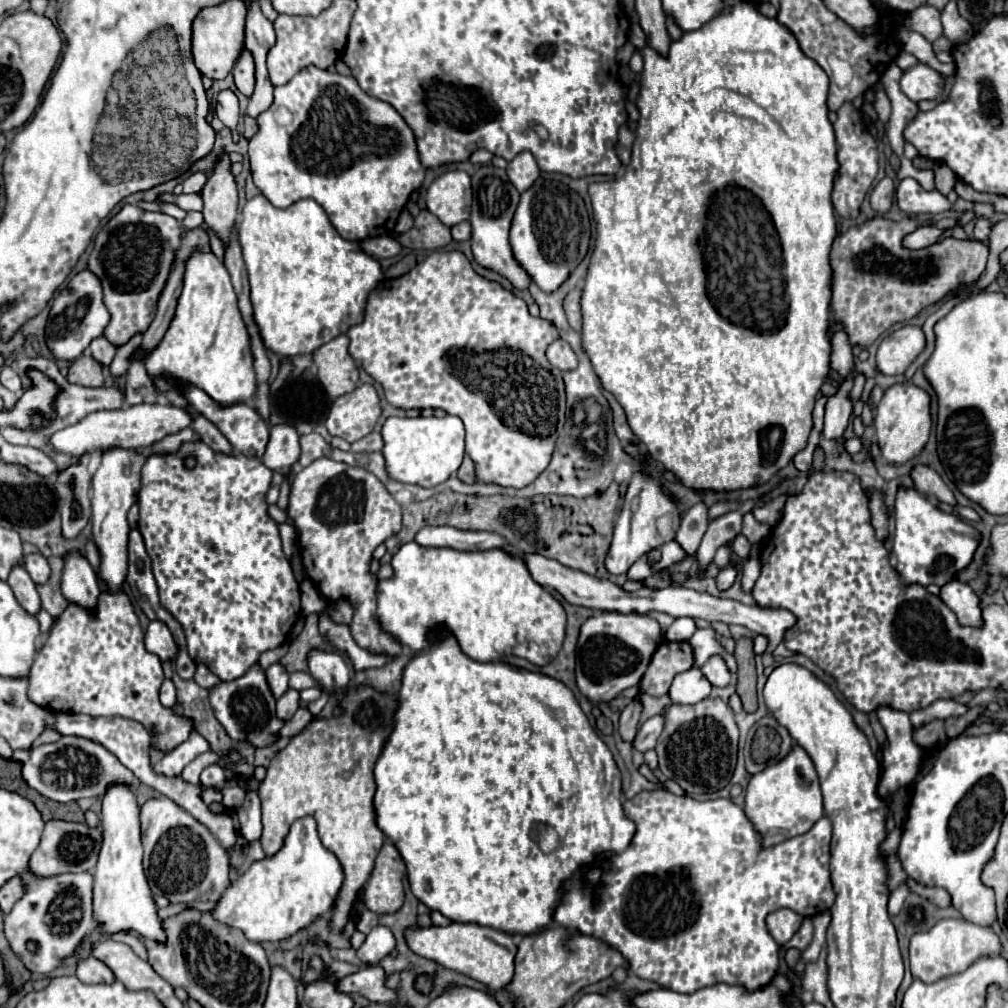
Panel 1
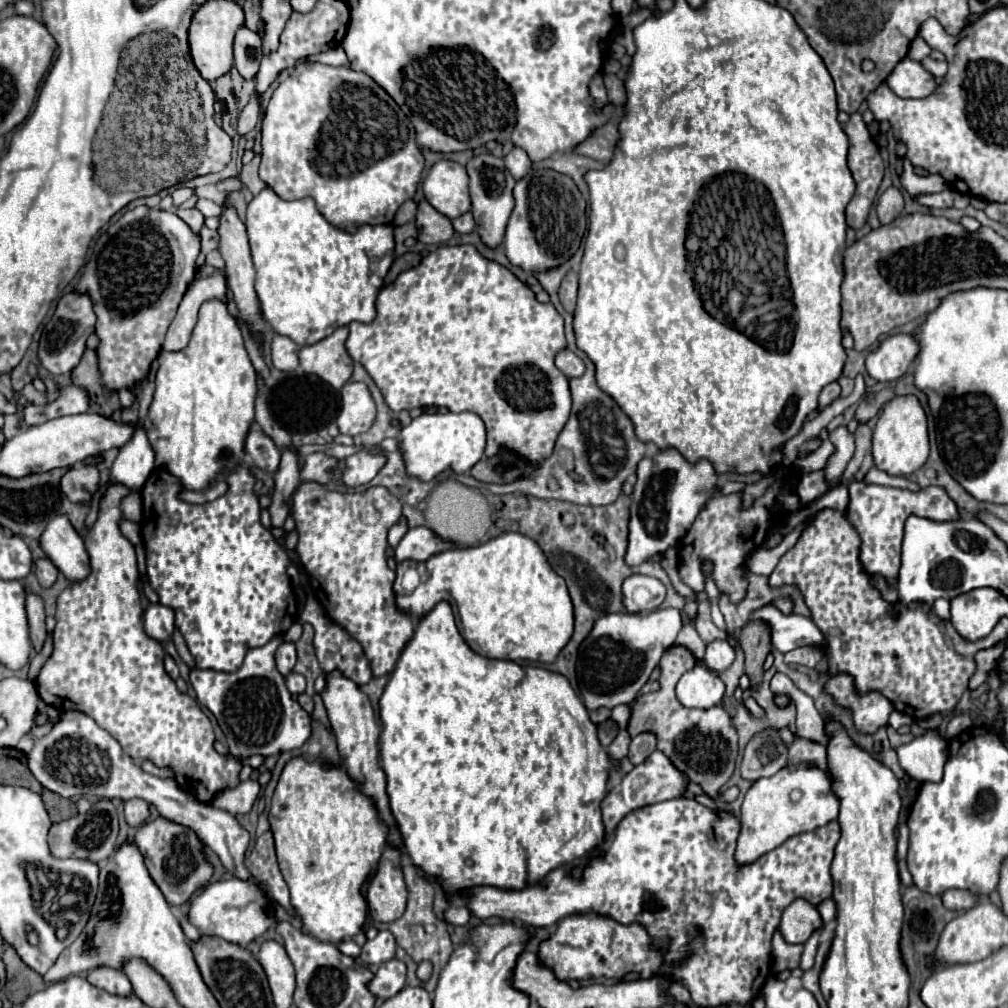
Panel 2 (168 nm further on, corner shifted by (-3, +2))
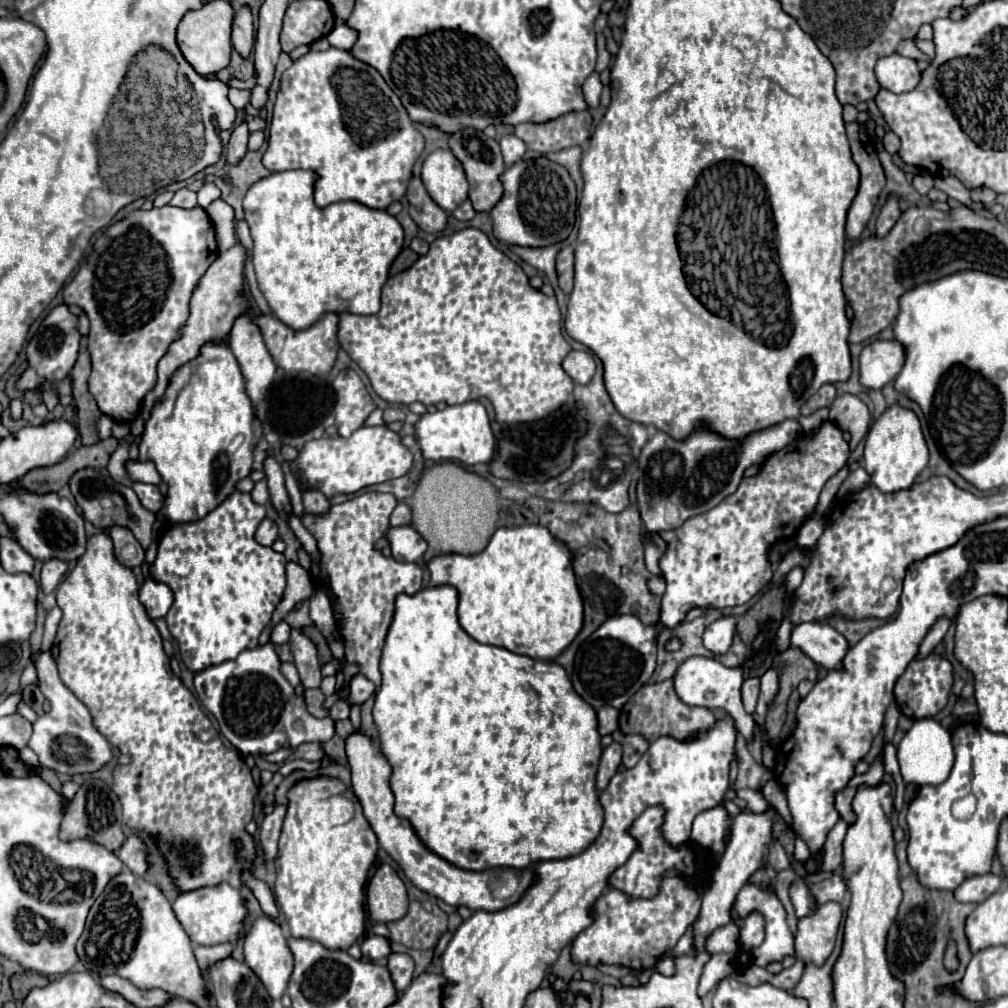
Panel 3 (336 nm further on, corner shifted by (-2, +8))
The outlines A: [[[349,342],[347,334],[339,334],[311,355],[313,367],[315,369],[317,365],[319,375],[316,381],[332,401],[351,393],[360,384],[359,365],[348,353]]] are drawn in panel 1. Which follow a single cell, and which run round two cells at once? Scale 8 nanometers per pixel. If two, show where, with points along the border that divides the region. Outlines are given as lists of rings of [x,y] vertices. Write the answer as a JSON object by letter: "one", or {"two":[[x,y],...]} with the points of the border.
{"A":"one"}

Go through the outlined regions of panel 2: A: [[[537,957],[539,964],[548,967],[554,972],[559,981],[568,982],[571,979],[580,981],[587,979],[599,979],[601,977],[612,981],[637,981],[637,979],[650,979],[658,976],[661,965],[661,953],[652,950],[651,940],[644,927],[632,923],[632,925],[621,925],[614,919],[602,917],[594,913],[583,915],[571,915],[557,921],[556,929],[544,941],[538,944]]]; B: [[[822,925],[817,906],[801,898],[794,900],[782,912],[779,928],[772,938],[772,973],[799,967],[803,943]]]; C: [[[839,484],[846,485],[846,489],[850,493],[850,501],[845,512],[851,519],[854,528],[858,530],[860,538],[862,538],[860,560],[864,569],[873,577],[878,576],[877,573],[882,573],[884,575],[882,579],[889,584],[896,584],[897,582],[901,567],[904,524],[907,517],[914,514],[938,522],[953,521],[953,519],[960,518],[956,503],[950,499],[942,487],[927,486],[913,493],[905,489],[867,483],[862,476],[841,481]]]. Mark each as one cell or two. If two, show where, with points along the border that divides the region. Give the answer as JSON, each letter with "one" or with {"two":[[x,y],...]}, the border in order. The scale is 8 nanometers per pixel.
{"A":"one","B":{"two":[[778,928],[781,936],[786,941],[802,943]]},"C":"one"}

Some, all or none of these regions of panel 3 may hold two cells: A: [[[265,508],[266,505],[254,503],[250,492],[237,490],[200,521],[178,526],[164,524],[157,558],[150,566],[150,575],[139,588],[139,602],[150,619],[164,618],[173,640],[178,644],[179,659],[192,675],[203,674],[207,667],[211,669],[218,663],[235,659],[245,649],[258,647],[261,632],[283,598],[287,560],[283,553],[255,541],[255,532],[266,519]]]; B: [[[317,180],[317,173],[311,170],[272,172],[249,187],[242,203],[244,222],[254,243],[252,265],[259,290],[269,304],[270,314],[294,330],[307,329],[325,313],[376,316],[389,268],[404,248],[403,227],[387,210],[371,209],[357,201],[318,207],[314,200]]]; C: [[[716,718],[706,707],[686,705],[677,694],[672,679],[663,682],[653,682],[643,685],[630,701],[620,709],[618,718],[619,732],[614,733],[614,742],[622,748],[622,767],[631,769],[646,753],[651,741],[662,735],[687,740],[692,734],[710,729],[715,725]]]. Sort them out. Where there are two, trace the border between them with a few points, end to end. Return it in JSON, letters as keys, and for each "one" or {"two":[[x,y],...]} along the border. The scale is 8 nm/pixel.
{"A":{"two":[[151,573],[154,578],[164,582],[173,594],[172,603],[164,617]]},"B":"one","C":{"two":[[619,731],[625,734],[634,733],[641,735],[649,742]]}}

